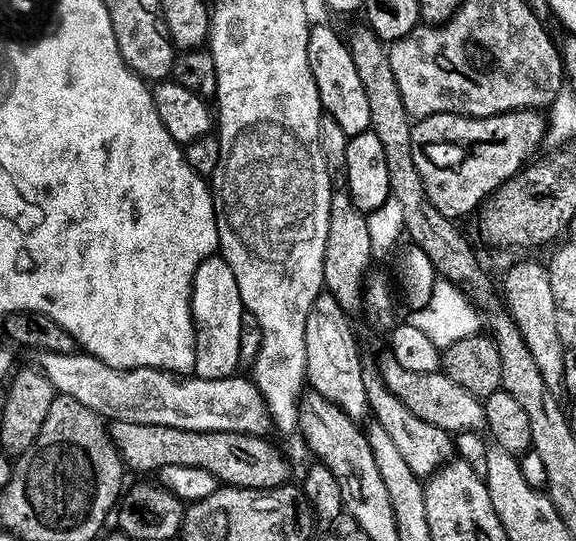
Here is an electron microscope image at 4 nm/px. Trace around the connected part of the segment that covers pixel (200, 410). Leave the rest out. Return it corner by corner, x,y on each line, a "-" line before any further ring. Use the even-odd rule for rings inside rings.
84,351
71,355
58,353
44,354
43,372
51,379
54,390
62,397
70,397
83,407
95,411
105,418
106,422
122,421
136,425
151,427
171,427
179,431
195,431
196,433
244,433
254,434
261,423
263,409
260,405
260,393
256,384
248,376
234,375
222,381
204,381
194,376
192,379
176,379
174,374
164,369
113,369
97,357
91,357

